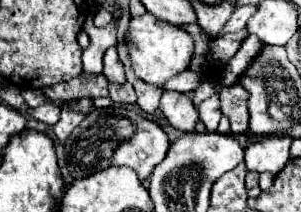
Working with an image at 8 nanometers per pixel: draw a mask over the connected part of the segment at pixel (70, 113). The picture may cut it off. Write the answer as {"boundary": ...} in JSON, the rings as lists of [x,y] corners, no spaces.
{"boundary":[[[62,110],[62,116],[60,116],[58,124],[54,126],[56,136],[58,136],[62,142],[66,142],[68,134],[70,134],[82,120],[84,120],[84,118],[82,118],[82,114],[80,114],[78,110]]]}

